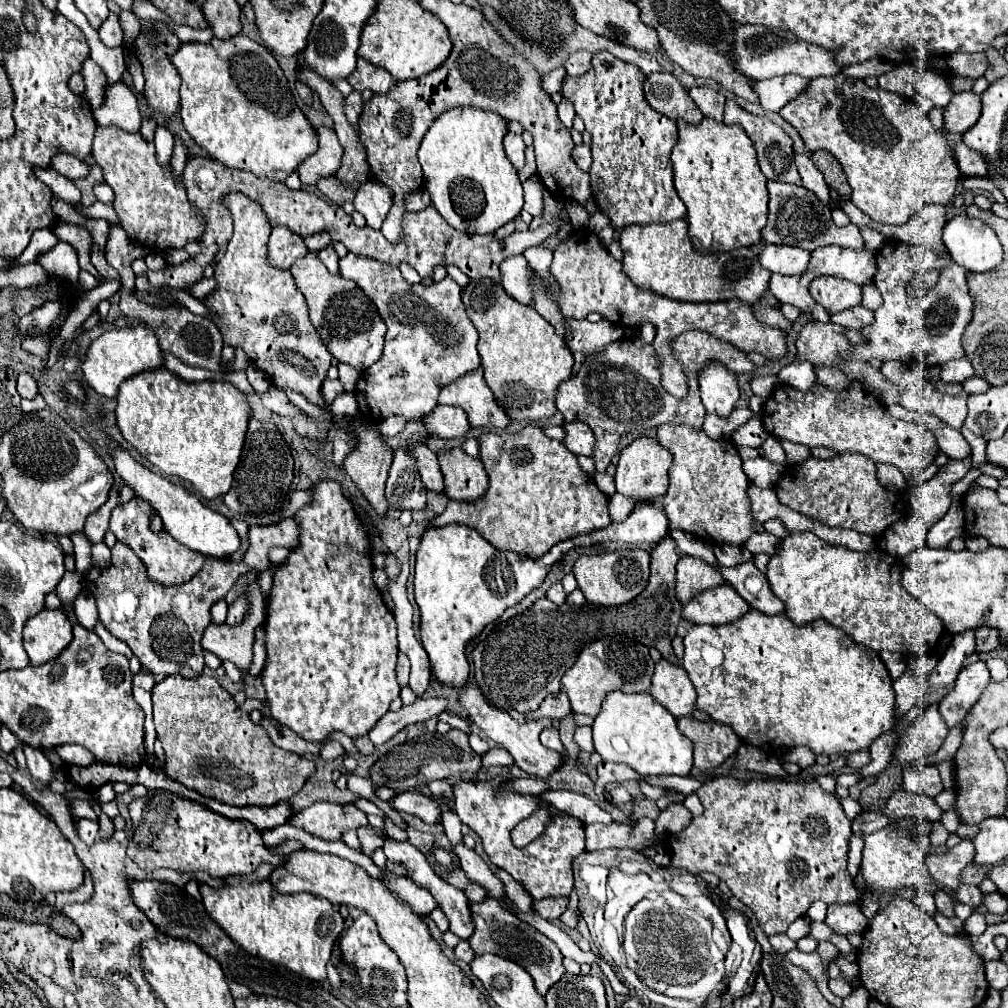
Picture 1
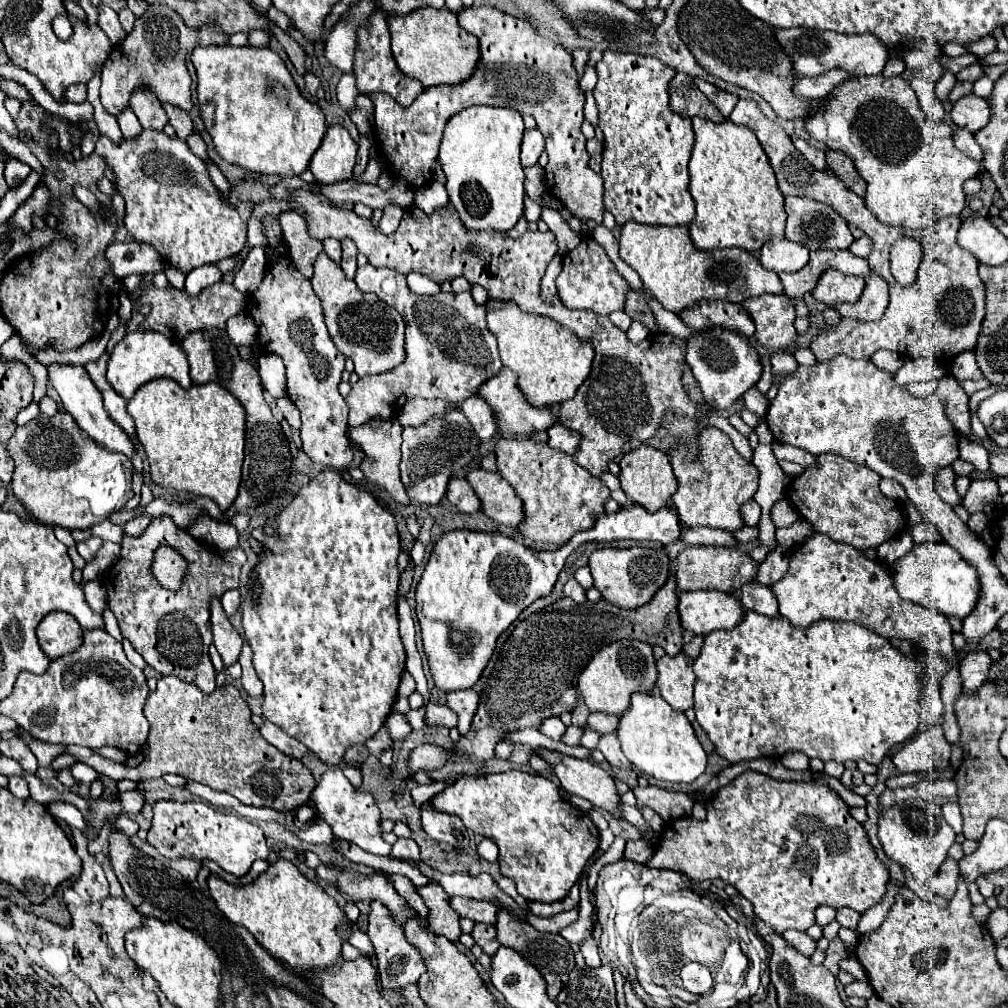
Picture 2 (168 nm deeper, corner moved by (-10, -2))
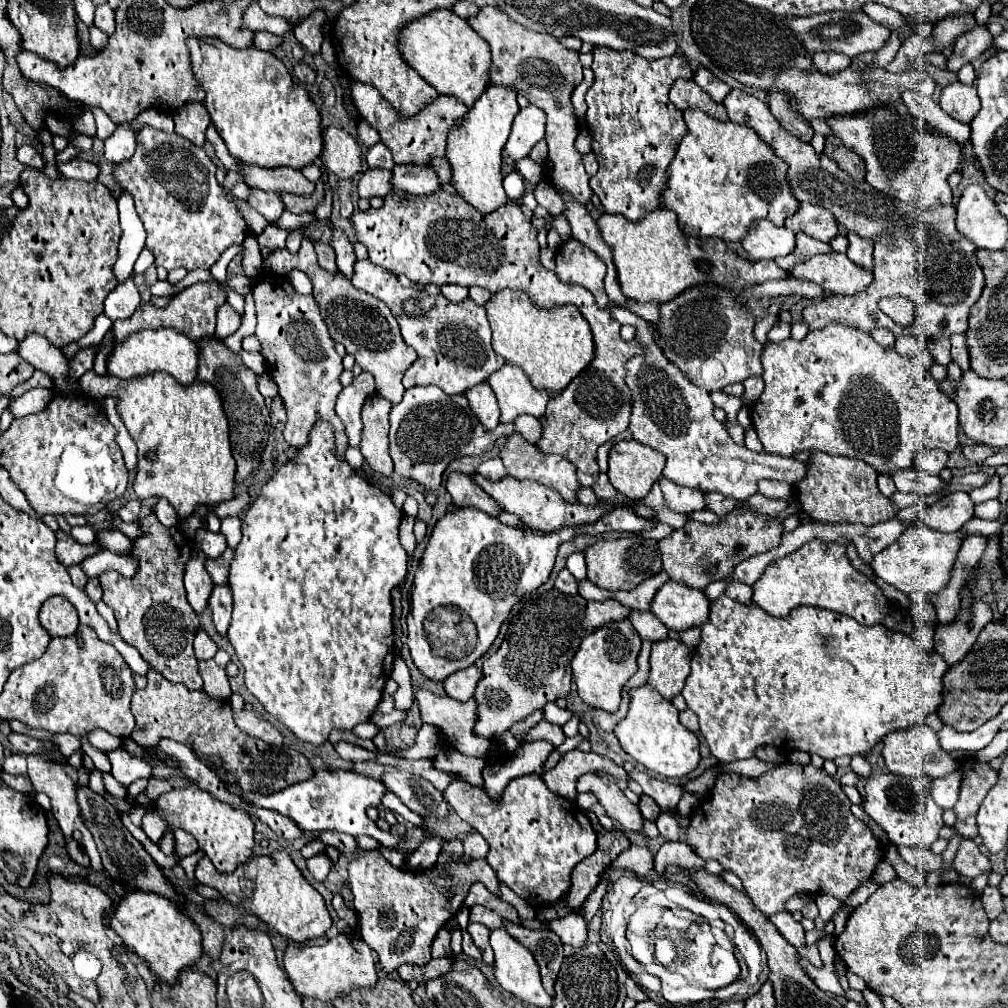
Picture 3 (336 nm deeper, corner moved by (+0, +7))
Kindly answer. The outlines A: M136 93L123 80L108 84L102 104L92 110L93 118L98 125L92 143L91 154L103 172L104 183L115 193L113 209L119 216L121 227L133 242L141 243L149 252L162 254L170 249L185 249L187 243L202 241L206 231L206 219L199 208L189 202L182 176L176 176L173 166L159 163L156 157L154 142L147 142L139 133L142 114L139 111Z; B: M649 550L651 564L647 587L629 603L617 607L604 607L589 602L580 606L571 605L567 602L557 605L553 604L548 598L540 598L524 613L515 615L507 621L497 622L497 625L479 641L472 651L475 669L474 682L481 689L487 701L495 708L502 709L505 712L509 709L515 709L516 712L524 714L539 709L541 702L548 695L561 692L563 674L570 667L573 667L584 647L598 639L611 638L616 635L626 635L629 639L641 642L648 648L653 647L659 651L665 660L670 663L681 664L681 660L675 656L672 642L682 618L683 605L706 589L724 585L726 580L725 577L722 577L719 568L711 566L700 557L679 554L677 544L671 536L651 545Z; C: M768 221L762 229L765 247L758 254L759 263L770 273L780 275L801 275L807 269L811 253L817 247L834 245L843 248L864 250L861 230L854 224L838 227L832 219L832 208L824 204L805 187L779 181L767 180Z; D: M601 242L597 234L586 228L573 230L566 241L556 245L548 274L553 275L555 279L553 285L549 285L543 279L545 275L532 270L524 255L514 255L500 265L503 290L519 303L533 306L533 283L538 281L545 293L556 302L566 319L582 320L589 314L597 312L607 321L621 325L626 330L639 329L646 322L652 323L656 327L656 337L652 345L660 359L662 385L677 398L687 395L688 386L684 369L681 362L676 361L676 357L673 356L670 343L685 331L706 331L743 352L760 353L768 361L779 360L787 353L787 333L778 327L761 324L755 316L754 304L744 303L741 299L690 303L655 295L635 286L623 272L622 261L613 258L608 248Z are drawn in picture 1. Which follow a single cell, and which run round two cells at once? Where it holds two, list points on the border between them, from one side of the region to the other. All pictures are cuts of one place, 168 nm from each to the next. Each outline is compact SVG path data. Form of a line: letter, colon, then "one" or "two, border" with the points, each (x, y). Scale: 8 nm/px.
A: two, border (98, 127), (114, 125), (129, 132), (138, 132)
B: two, border (681, 555), (675, 566), (674, 593), (676, 598), (683, 604)
C: two, border (765, 244), (800, 246), (811, 252)
D: one

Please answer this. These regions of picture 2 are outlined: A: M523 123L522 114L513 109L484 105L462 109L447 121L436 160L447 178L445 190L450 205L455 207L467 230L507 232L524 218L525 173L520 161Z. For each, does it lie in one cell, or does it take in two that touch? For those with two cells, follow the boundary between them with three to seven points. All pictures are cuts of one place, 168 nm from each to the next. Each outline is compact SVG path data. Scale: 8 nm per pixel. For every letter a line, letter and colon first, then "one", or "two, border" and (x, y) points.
A: one

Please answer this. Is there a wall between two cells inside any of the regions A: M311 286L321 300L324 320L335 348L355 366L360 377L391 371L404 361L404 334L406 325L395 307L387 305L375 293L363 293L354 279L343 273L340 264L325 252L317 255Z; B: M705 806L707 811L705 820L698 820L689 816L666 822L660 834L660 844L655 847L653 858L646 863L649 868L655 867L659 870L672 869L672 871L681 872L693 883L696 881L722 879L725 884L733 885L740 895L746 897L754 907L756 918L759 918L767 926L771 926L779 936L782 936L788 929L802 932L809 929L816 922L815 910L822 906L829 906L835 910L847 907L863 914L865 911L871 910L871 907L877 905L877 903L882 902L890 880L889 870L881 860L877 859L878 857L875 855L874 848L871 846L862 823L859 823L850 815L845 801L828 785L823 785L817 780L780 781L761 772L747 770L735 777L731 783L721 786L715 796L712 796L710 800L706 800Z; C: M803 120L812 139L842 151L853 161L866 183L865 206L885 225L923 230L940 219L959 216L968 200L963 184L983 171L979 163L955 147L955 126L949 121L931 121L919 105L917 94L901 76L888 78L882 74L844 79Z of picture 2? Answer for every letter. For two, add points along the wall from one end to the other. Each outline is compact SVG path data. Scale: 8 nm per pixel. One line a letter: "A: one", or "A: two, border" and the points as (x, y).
A: one
B: one
C: one

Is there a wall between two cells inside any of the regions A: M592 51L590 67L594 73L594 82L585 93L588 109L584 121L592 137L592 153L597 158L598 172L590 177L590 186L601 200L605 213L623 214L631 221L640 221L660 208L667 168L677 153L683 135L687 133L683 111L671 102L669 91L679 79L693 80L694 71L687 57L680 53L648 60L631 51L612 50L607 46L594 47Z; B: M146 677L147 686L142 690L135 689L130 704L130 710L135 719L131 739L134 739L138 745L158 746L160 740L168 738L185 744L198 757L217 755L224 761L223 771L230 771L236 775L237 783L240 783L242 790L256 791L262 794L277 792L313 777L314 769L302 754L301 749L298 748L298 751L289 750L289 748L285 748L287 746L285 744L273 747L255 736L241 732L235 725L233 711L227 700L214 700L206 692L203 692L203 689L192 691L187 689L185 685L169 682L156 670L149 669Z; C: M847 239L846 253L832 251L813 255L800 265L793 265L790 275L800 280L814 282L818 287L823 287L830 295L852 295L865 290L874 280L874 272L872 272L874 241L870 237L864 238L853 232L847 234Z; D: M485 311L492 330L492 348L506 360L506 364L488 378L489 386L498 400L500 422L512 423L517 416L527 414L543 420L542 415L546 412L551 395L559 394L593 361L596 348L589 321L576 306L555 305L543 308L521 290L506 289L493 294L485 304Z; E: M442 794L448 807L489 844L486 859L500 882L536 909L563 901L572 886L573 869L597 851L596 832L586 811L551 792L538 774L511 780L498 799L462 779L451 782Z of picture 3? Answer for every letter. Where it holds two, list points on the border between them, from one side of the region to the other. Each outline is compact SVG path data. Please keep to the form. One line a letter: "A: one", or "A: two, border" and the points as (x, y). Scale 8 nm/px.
A: one
B: one
C: two, border (846, 253), (851, 260), (871, 270)
D: two, border (506, 363), (516, 365), (527, 376), (532, 385), (544, 389), (551, 394)
E: one

